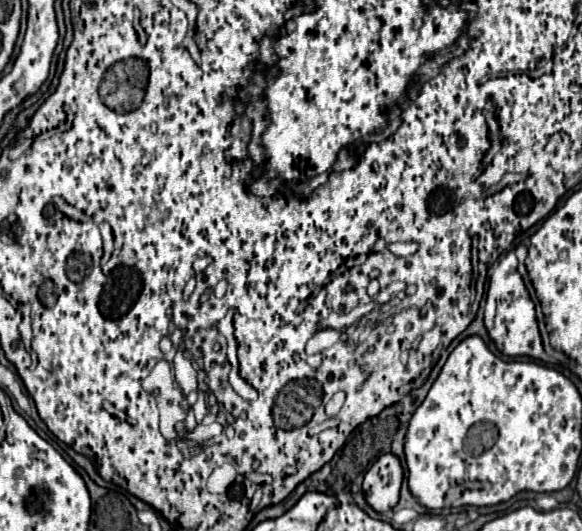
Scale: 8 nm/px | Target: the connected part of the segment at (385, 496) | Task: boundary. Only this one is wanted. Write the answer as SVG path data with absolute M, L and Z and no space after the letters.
M396 454L380 456L364 476L366 502L380 514L390 512L400 500L404 468Z

